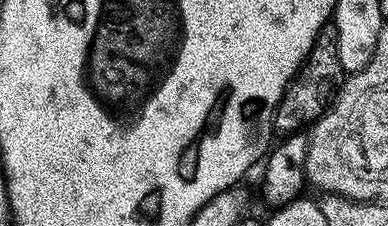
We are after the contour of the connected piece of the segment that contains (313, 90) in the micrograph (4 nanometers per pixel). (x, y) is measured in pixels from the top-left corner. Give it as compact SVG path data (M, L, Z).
M329 22L318 34L310 54L297 70L296 77L286 86L272 119L272 131L277 137L295 136L311 129L335 100L336 93L339 92L341 84L346 79L344 67L338 58L338 46L335 39L336 25Z

